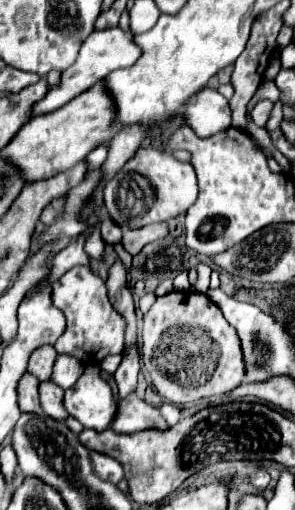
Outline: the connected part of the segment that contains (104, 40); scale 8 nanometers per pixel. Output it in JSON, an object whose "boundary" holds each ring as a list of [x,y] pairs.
{"boundary":[[[118,26],[116,28],[106,28],[106,30],[92,32],[86,38],[84,46],[80,48],[78,60],[68,70],[62,70],[58,84],[48,86],[48,92],[46,92],[44,100],[40,100],[40,102],[36,102],[32,106],[32,116],[48,114],[48,112],[54,112],[54,110],[62,108],[72,98],[76,98],[78,94],[82,94],[84,90],[88,90],[90,86],[94,86],[98,80],[102,80],[106,74],[110,74],[114,70],[120,70],[120,68],[132,66],[138,56],[140,56],[140,48],[134,44],[134,34],[132,32],[124,32]]]}

